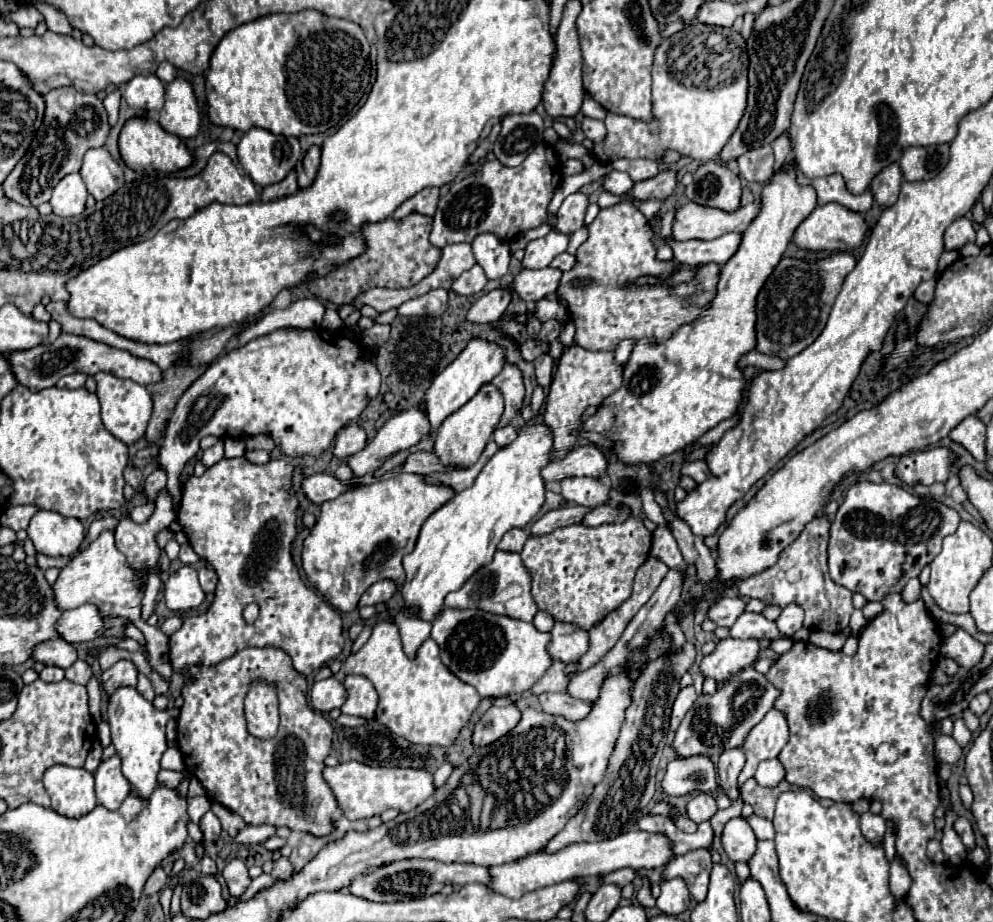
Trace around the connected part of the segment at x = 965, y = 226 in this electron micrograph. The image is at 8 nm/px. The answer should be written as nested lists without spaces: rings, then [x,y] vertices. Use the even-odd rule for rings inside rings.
[[[969,218],[955,220],[943,234],[945,250],[961,250],[968,242],[975,242],[976,231],[973,222]]]

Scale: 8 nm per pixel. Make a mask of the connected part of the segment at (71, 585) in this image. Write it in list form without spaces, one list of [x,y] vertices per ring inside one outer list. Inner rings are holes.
[[[103,530],[95,542],[69,566],[65,566],[53,584],[55,602],[61,610],[79,608],[83,604],[93,604],[99,610],[101,618],[109,616],[135,616],[135,588],[131,588],[131,566],[127,558],[115,548],[113,532]]]

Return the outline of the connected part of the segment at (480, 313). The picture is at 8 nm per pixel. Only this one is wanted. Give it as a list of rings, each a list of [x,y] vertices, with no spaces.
[[[491,290],[489,294],[481,296],[467,312],[465,320],[473,324],[489,324],[503,316],[511,302],[511,292],[507,290]]]

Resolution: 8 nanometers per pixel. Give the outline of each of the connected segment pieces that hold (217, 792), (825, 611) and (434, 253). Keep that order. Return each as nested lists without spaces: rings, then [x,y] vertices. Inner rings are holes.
[[[245,648],[217,666],[193,666],[185,672],[185,676],[191,678],[191,684],[183,688],[185,702],[177,718],[177,746],[183,754],[185,770],[201,782],[207,798],[239,814],[251,826],[287,826],[289,830],[307,832],[311,836],[327,836],[333,832],[333,812],[337,810],[337,800],[321,776],[321,768],[325,766],[323,760],[331,750],[333,728],[321,712],[307,706],[307,678],[299,676],[299,672],[291,668],[291,658],[277,648]],[[251,680],[271,680],[277,688],[281,724],[277,734],[269,740],[251,736],[245,726],[243,698]]]
[[[827,514],[815,516],[791,542],[781,554],[779,560],[749,578],[737,580],[739,596],[745,598],[757,598],[765,602],[767,606],[787,606],[787,604],[797,604],[805,610],[805,620],[803,628],[809,630],[825,630],[825,632],[841,632],[845,626],[849,626],[849,618],[853,614],[853,604],[851,604],[851,592],[847,588],[839,588],[839,584],[831,584],[827,580],[827,542],[829,542],[829,528],[831,520]]]
[[[409,214],[403,220],[387,218],[379,224],[365,224],[363,236],[367,240],[367,250],[357,256],[355,260],[343,264],[335,272],[315,278],[309,282],[309,290],[315,298],[323,298],[327,302],[333,302],[337,306],[349,304],[359,292],[365,292],[367,288],[409,288],[417,282],[421,282],[427,274],[431,274],[441,258],[441,250],[435,248],[429,242],[431,234],[431,216],[423,214]]]

